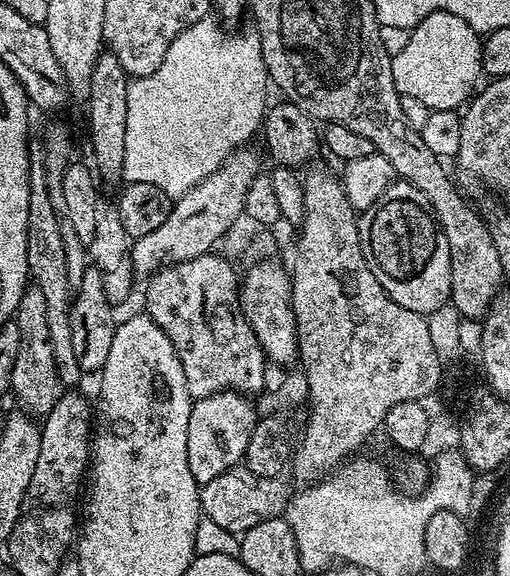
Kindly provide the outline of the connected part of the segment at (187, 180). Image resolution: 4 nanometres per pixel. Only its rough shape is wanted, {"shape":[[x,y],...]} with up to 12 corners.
{"shape":[[203,16],[129,83],[123,175],[181,196],[261,131],[252,30]]}

